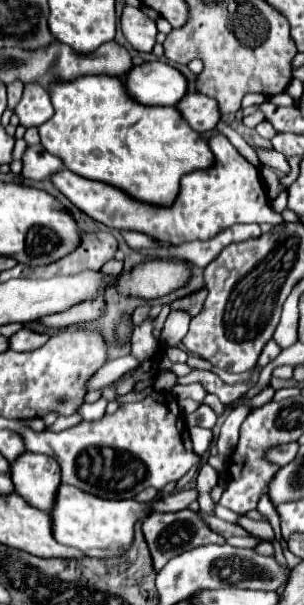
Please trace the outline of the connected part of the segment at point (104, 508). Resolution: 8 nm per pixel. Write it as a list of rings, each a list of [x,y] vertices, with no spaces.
[[[171,482],[164,489],[158,491],[158,496],[152,502],[138,502],[138,500],[104,500],[94,494],[82,492],[78,488],[70,488],[62,484],[58,488],[58,500],[54,506],[54,538],[60,544],[74,546],[90,558],[114,558],[128,552],[134,544],[134,526],[140,522],[152,508],[152,504],[162,498],[167,492],[175,491],[177,482]]]

